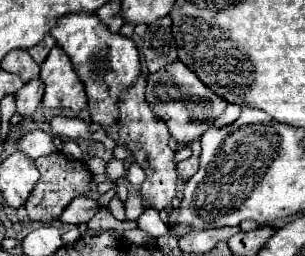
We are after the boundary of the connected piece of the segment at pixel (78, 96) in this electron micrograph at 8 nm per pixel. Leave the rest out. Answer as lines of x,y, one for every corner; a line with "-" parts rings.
56,45
40,65
40,79
46,85
42,103
50,109
68,107
74,111
88,107
84,83
78,79
70,57

